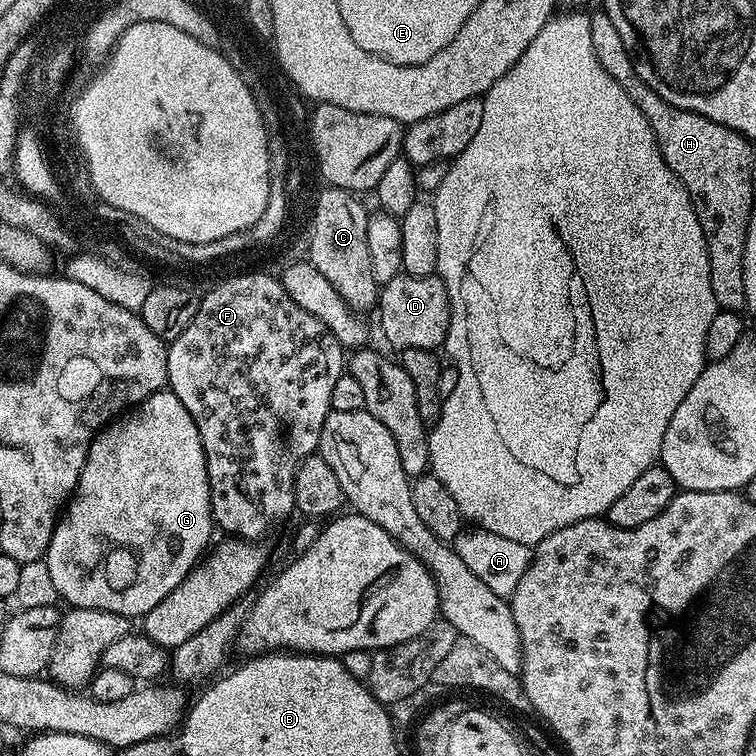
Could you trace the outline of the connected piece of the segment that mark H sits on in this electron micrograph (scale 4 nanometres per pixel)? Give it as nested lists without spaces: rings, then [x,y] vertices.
[[[603,10],[593,11],[590,15],[590,42],[594,45],[594,54],[598,54],[598,62],[602,62],[602,70],[630,94],[634,106],[642,110],[646,122],[650,122],[650,130],[656,135],[656,145],[660,148],[662,158],[670,170],[686,186],[690,194],[690,202],[694,206],[694,214],[698,214],[698,222],[702,222],[702,234],[706,238],[706,250],[710,262],[710,286],[714,290],[717,305],[725,312],[740,312],[745,307],[746,282],[744,281],[744,251],[746,250],[746,234],[750,226],[750,214],[754,211],[752,204],[752,148],[747,139],[740,133],[706,118],[702,114],[694,114],[690,110],[682,110],[670,102],[663,100],[658,93],[650,90],[646,82],[636,73],[631,51],[622,42],[622,34],[610,22],[608,13]]]

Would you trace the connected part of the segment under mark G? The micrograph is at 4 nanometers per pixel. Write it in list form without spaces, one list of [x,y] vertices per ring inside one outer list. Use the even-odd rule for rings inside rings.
[[[171,390],[156,392],[150,398],[143,400],[141,404],[135,405],[127,414],[121,415],[101,428],[92,440],[84,459],[82,474],[76,483],[76,491],[72,493],[60,519],[56,521],[56,529],[50,538],[50,546],[46,553],[48,576],[52,579],[57,594],[65,600],[65,605],[73,608],[106,610],[129,618],[135,618],[135,616],[143,618],[150,610],[154,610],[154,606],[158,606],[158,602],[162,602],[162,598],[166,598],[166,594],[173,592],[188,577],[189,572],[197,567],[198,561],[209,547],[208,539],[211,538],[212,532],[214,533],[214,521],[210,506],[210,482],[206,470],[206,454],[202,450],[202,438],[198,434],[198,426],[194,426],[194,418],[190,418],[190,410],[186,410],[186,406],[178,402],[178,398]]]

